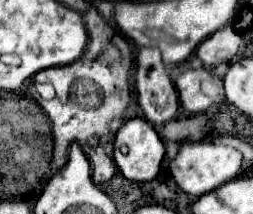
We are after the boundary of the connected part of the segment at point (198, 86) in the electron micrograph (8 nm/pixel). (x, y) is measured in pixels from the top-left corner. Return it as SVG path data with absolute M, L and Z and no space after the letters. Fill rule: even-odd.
M206 68L184 70L176 78L176 90L180 96L180 104L186 112L198 114L210 110L214 104L220 104L224 98L222 78L214 76Z

